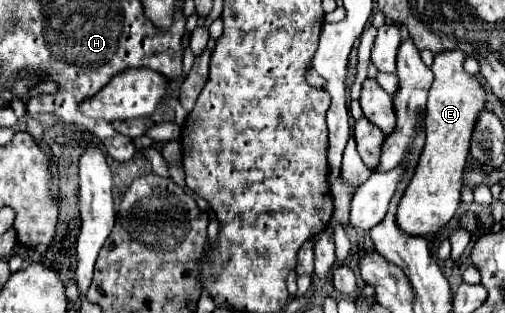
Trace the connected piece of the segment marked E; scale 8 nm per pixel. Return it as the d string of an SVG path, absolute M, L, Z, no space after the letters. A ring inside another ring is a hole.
M460 51L434 55L434 83L426 103L426 145L396 211L396 225L408 235L424 237L430 251L438 231L450 223L460 205L462 167L470 153L472 127L486 103L486 91L474 75L464 71L464 59L466 55Z

